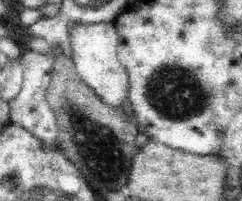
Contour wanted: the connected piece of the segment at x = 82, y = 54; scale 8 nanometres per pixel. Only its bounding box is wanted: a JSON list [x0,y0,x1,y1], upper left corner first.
[69,22,130,109]

